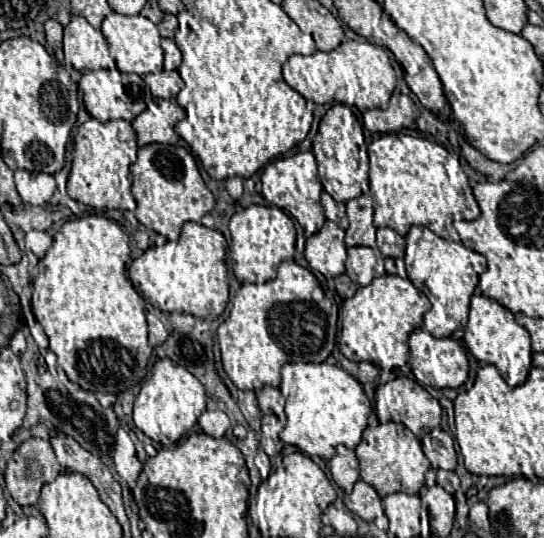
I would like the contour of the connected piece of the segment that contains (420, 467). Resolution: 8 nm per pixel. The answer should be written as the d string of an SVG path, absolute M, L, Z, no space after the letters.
M385 423L377 427L367 427L363 431L361 443L355 447L355 453L359 457L361 465L361 479L369 483L379 497L385 497L389 493L419 493L423 485L423 477L429 469L429 461L421 449L421 443L417 437L401 423Z

